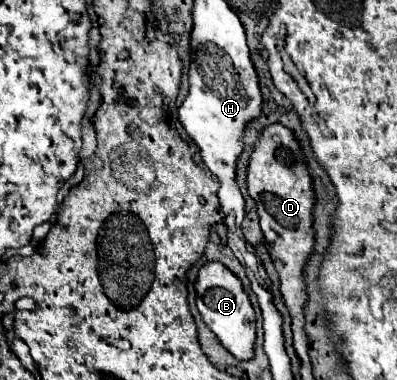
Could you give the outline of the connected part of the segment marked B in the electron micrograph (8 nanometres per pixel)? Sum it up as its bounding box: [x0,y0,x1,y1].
[195,262,255,360]

